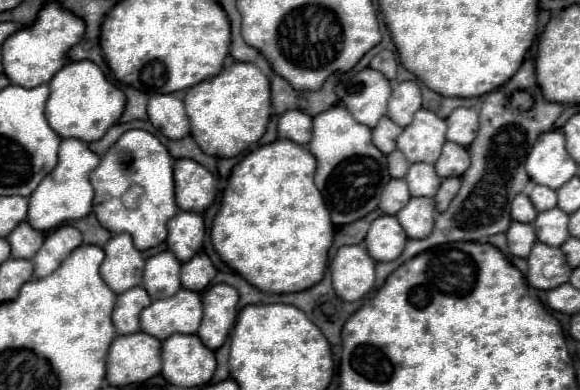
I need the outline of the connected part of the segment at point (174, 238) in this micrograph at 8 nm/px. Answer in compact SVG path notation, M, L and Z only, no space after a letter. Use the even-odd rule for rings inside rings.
M178 211L168 221L168 249L176 255L178 261L190 261L204 241L204 221L198 213Z

